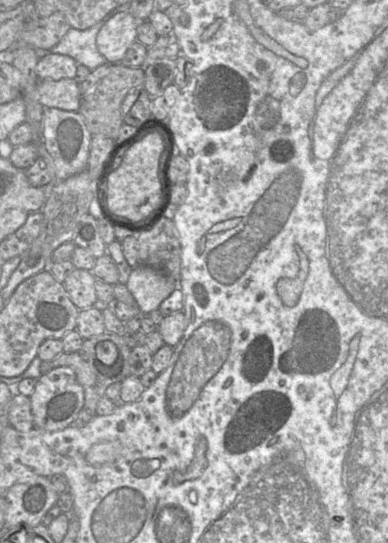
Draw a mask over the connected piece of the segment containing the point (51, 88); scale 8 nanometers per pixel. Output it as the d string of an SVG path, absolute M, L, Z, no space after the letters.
M74 79L38 80L36 84L38 102L44 108L78 111L82 93Z

